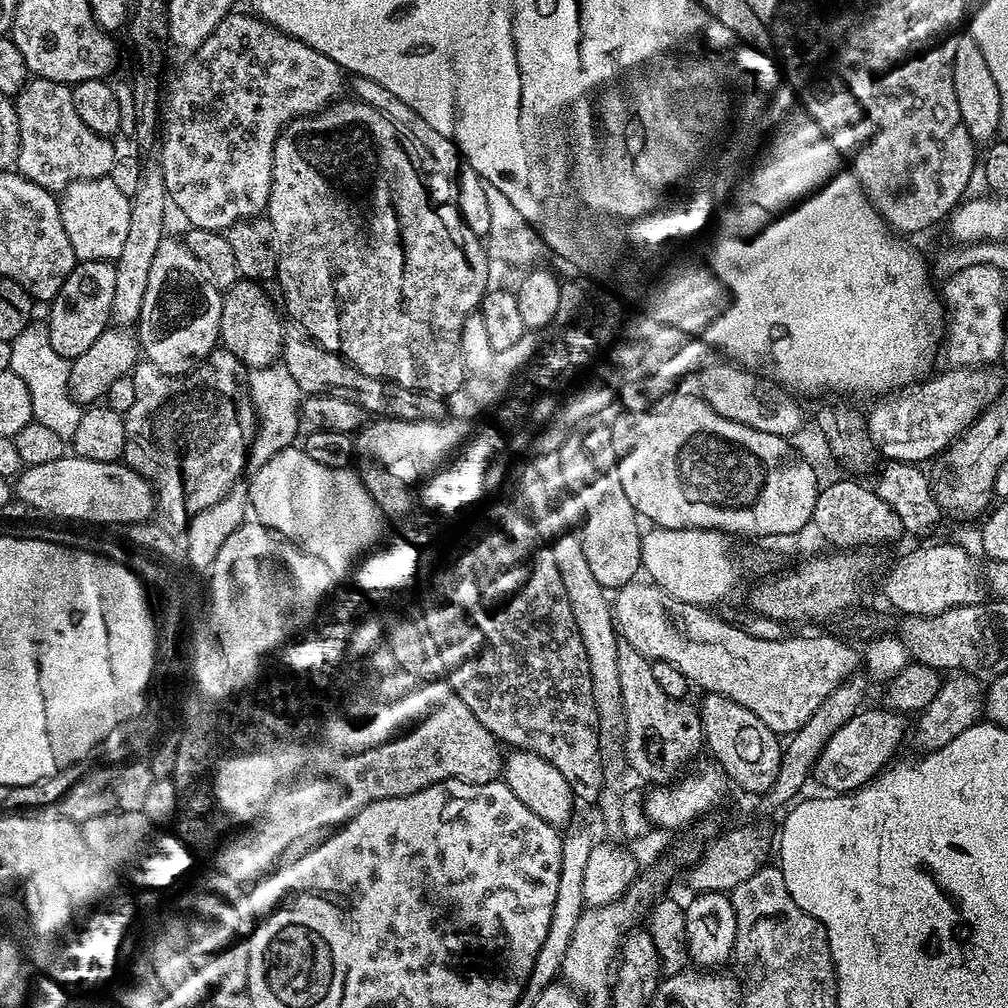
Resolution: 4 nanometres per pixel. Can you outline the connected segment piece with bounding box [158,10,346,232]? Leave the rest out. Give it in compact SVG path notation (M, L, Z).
M233 10L216 24L216 29L202 45L204 68L182 69L172 84L173 92L169 94L168 101L165 99L162 104L162 143L158 148L158 151L160 150L158 166L164 175L164 185L168 191L169 201L173 205L176 203L177 210L189 220L187 223L191 227L210 230L211 232L224 232L237 221L259 217L267 209L270 182L272 181L274 142L278 138L278 134L293 116L308 116L311 112L320 111L321 108L325 108L327 104L337 99L343 93L340 91L343 88L345 91L346 88L346 80L344 84L345 70L339 68L330 58L326 58L326 54L318 54L318 50L306 46L306 42L278 30L255 14L245 12Z

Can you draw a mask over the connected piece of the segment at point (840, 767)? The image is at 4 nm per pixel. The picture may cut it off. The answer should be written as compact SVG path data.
M883 706L867 708L859 710L845 725L838 727L815 762L815 779L820 779L829 793L855 792L868 781L876 779L897 755L896 747L903 740L905 743L910 728L910 720L905 713Z

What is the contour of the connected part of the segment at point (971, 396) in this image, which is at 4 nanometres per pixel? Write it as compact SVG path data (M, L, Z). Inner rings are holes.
M956 366L948 371L952 372L944 372L933 380L925 379L923 382L913 383L897 391L900 392L897 396L885 395L880 398L885 400L878 401L869 412L866 412L868 433L877 453L885 461L901 460L907 464L920 464L928 459L931 461L945 451L1000 394L1002 381L992 366Z

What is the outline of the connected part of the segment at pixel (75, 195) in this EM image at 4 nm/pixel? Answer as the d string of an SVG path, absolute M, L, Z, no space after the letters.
M109 175L75 180L59 193L62 227L66 229L66 238L74 246L77 261L110 260L116 261L122 254L122 245L126 242L126 233L130 227L131 199L114 186Z

